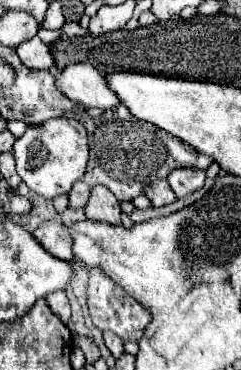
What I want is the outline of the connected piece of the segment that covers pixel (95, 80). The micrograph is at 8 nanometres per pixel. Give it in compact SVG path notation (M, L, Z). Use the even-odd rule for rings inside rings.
M90 63L68 65L56 75L56 87L66 97L82 103L84 107L116 109L120 105L118 95L110 89L106 77Z

